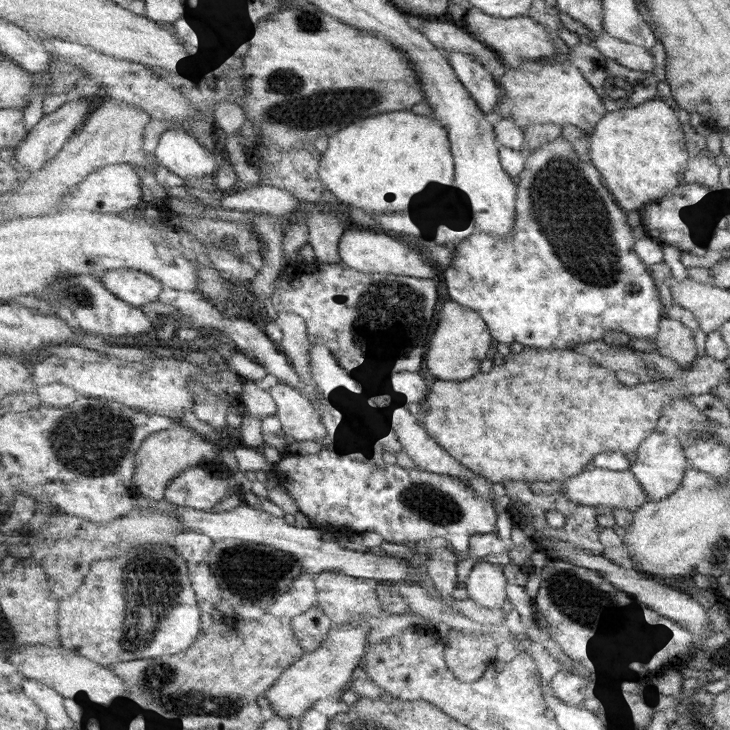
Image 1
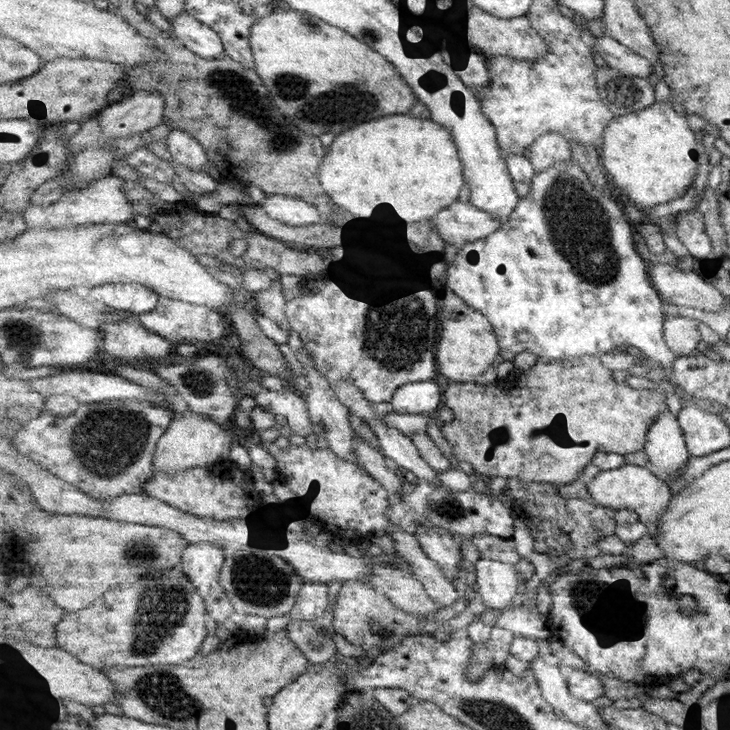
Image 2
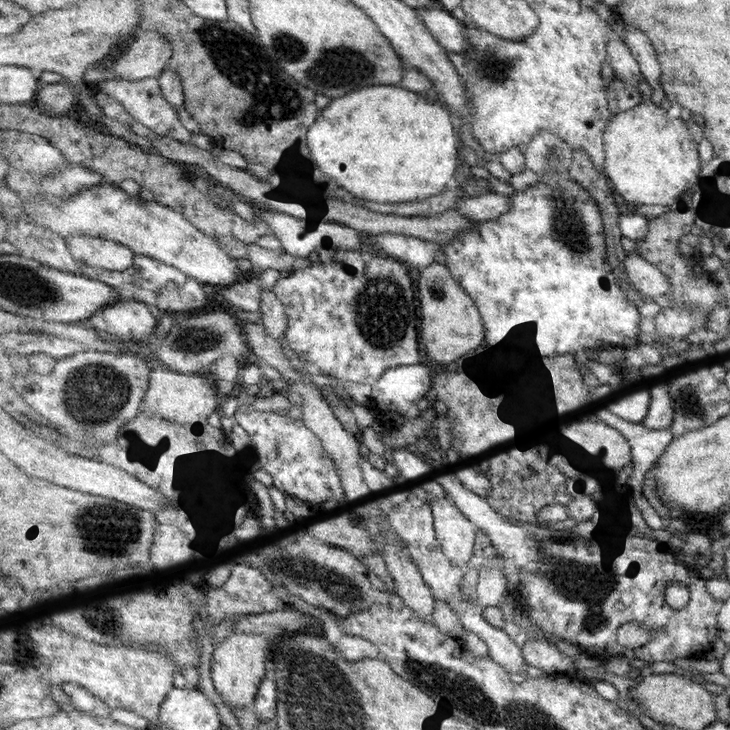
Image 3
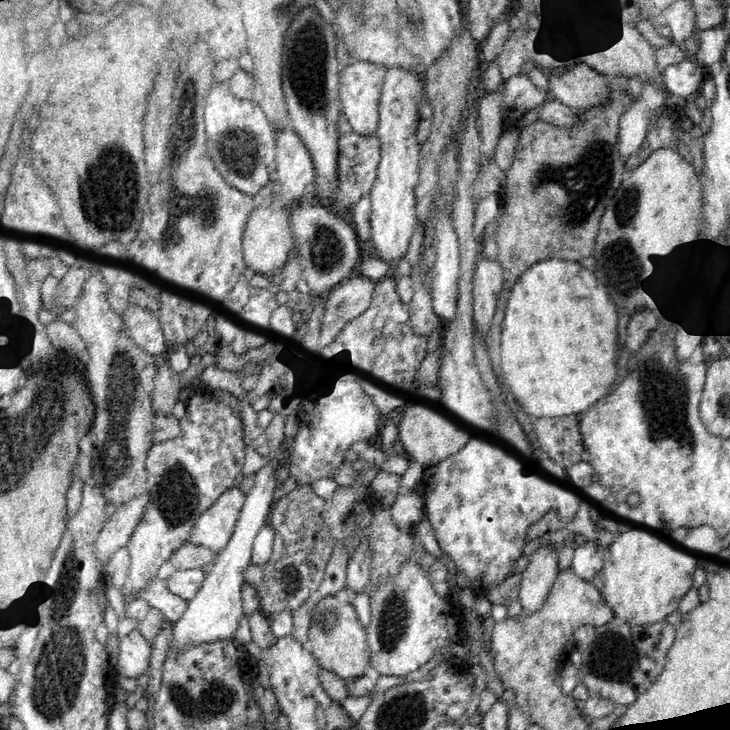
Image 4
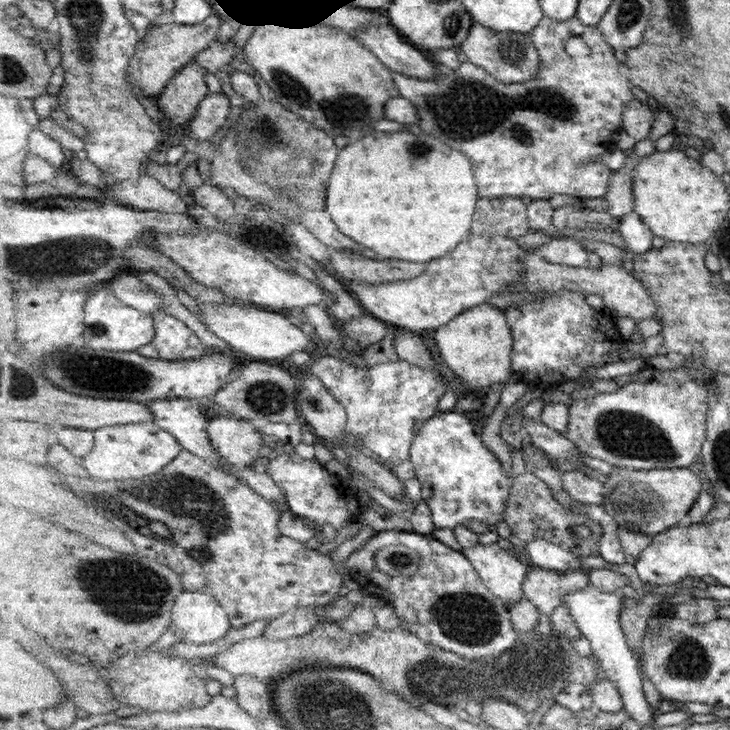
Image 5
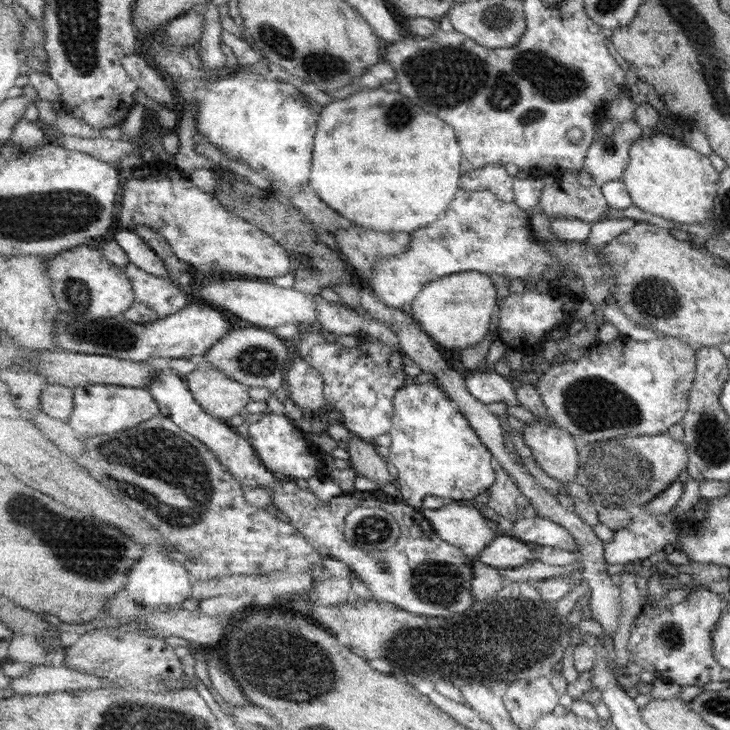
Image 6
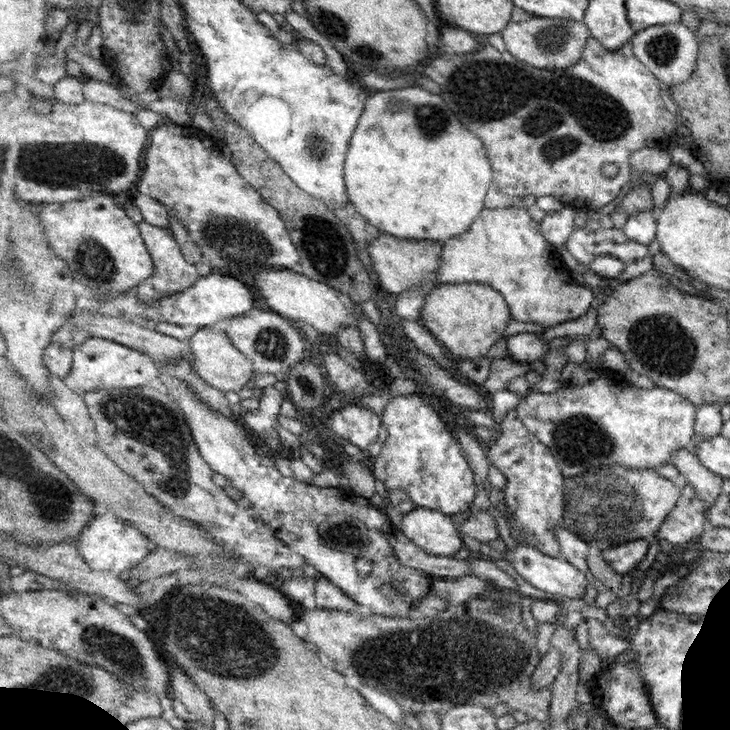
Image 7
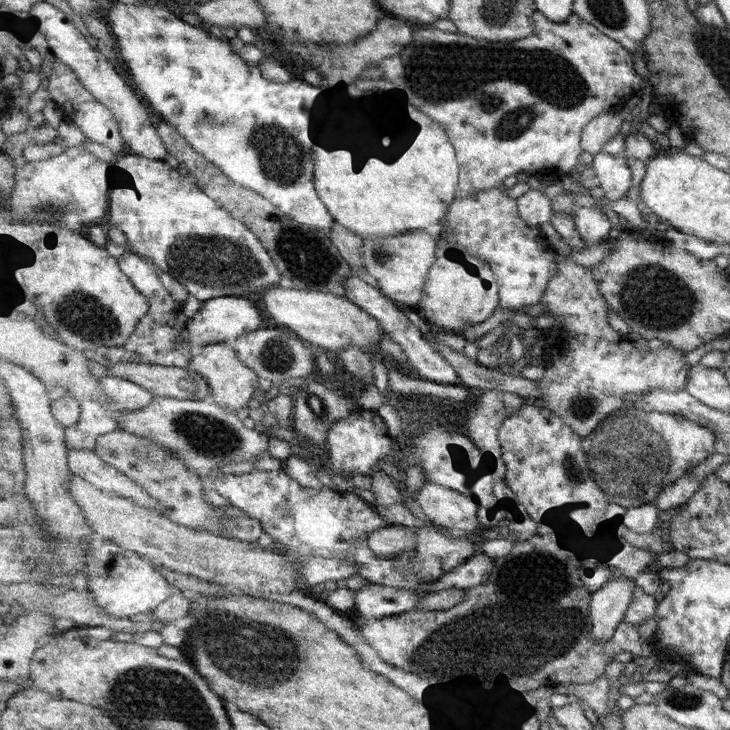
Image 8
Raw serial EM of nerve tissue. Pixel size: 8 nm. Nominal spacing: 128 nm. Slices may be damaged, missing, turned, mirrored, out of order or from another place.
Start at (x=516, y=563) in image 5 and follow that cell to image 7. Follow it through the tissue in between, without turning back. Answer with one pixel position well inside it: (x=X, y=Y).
(x=436, y=533)

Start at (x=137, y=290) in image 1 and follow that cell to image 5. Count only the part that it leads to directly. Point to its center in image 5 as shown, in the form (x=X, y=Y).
(x=110, y=326)

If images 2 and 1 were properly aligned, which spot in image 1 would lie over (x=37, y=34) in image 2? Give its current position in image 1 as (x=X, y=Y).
(x=33, y=24)

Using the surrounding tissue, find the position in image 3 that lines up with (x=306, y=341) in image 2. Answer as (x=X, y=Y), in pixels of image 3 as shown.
(x=288, y=314)

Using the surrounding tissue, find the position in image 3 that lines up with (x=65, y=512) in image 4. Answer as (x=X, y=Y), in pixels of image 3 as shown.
(x=391, y=667)

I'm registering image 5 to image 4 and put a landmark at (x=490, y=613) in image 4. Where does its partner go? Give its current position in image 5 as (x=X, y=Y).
(x=663, y=348)

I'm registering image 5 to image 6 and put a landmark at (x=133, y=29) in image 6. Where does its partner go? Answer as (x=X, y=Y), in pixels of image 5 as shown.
(x=146, y=69)

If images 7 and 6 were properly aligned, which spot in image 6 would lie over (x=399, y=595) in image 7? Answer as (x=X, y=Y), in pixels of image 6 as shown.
(x=435, y=587)

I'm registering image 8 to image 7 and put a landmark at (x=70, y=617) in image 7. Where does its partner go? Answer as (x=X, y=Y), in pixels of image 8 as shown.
(x=114, y=661)

